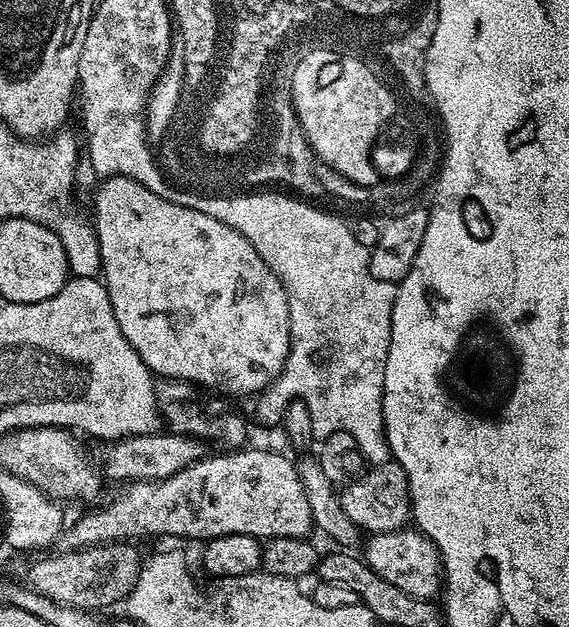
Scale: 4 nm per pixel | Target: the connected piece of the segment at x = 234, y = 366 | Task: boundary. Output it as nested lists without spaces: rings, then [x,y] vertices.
[[[129,178],[103,179],[95,194],[94,225],[96,238],[100,241],[102,281],[110,296],[110,308],[114,312],[114,320],[118,320],[118,328],[122,328],[122,336],[126,336],[130,348],[134,348],[134,352],[138,352],[138,356],[153,375],[160,378],[179,378],[181,382],[191,382],[221,396],[259,395],[261,390],[266,389],[280,375],[284,367],[290,348],[290,312],[288,311],[288,297],[278,276],[264,263],[262,256],[258,256],[250,240],[234,232],[234,228],[222,224],[222,220],[214,220],[214,216],[206,216],[206,212],[194,212],[194,208],[182,208],[182,204],[170,204],[170,200],[162,200],[162,196],[154,196],[150,188],[142,188],[142,184]]]

